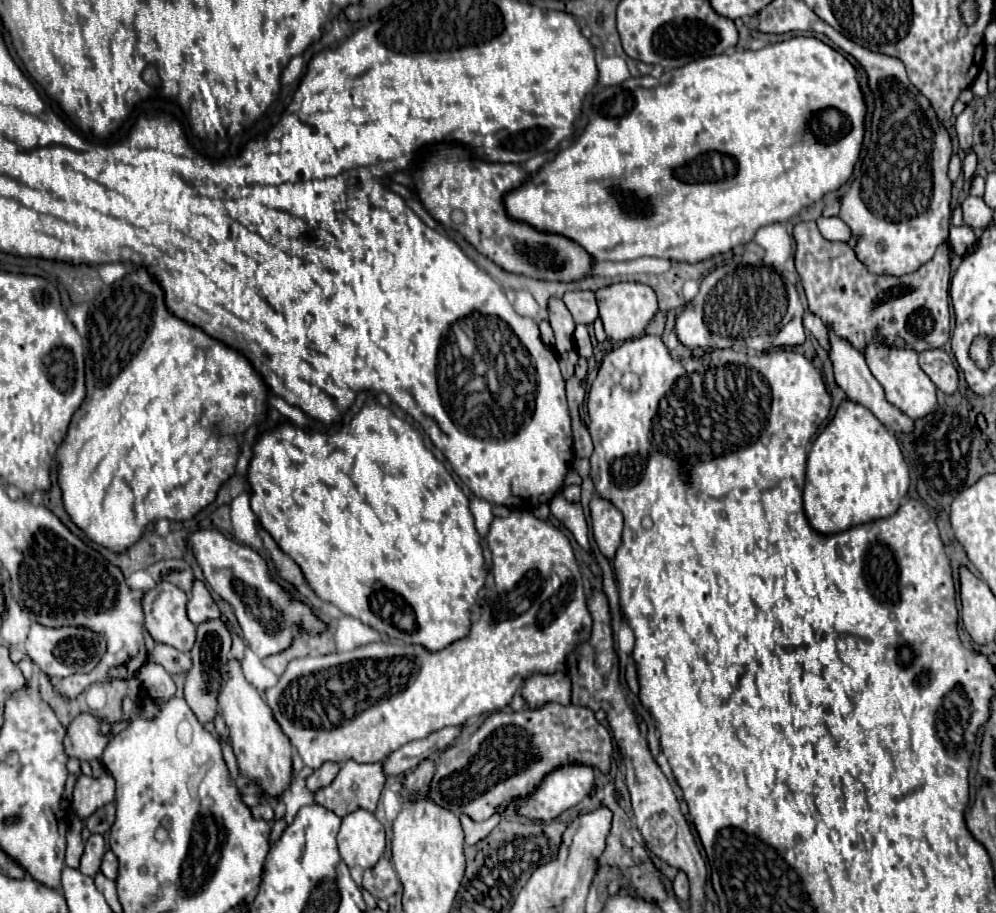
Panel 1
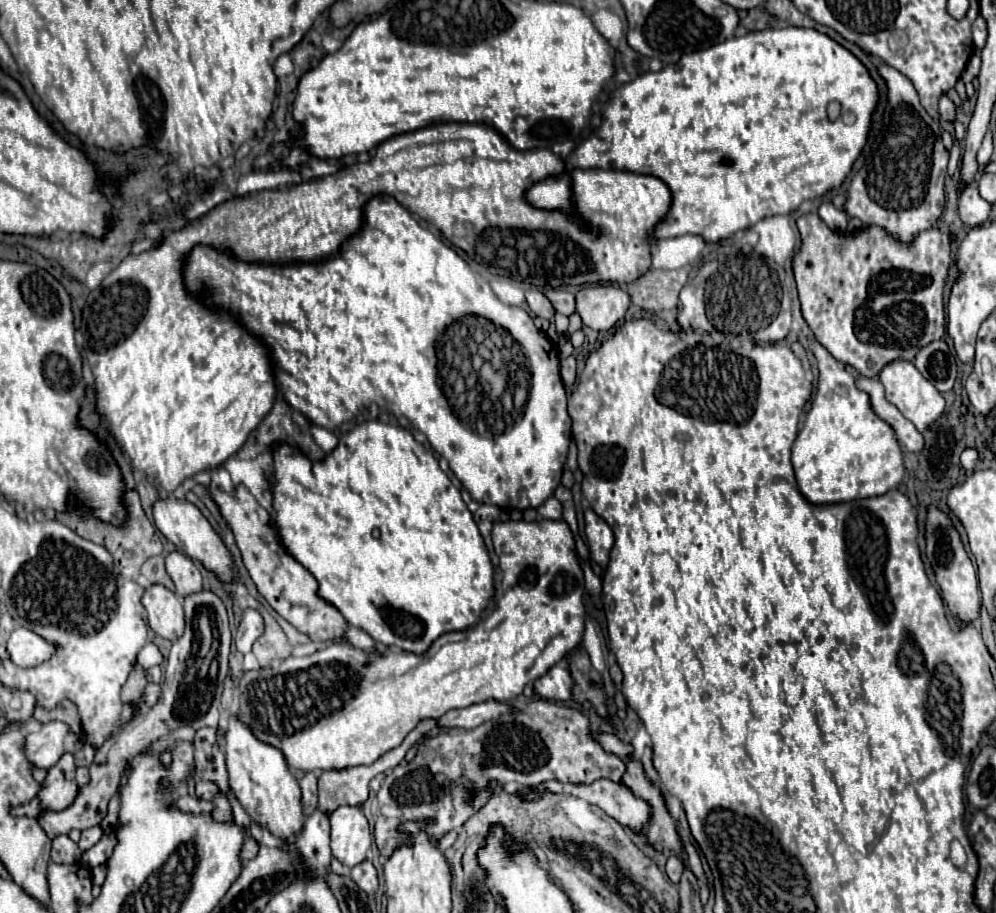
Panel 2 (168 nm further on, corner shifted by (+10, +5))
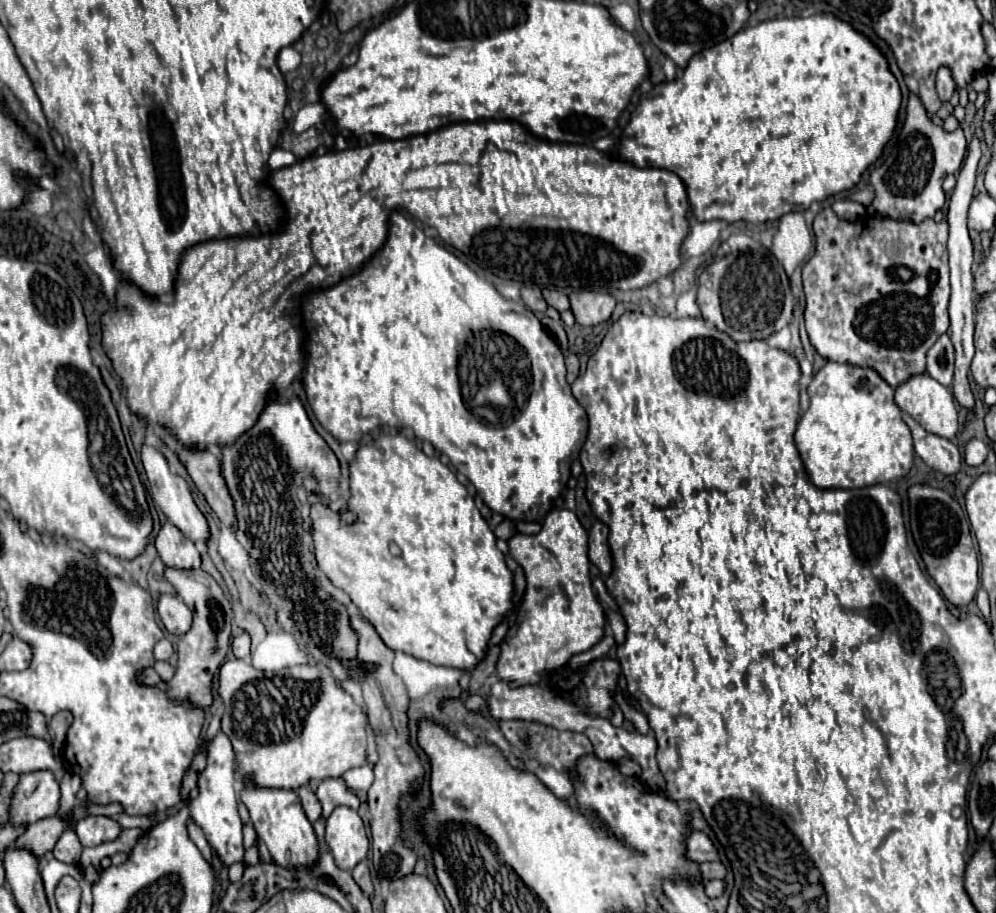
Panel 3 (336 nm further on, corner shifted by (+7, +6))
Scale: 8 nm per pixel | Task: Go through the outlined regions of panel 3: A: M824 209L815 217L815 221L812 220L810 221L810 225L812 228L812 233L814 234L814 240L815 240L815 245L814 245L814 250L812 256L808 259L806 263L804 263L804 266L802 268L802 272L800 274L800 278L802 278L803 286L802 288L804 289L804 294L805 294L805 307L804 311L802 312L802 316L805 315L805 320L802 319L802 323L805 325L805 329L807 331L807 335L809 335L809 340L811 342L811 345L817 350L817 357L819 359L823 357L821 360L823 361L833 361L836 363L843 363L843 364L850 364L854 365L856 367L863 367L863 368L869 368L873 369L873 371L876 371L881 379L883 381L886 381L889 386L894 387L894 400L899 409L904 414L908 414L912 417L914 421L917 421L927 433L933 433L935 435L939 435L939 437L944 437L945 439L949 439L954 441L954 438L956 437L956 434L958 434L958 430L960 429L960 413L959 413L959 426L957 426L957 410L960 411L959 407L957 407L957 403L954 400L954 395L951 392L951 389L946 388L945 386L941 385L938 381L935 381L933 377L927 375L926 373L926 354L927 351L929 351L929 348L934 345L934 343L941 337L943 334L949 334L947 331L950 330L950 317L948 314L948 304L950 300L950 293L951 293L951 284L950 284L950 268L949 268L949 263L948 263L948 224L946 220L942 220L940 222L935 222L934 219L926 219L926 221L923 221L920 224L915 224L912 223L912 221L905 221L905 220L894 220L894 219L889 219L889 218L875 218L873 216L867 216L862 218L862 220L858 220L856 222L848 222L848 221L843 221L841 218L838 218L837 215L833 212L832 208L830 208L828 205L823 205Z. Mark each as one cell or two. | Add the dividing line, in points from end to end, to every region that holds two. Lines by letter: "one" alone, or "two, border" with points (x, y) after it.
A: two, border (925, 372), (909, 376), (895, 388)

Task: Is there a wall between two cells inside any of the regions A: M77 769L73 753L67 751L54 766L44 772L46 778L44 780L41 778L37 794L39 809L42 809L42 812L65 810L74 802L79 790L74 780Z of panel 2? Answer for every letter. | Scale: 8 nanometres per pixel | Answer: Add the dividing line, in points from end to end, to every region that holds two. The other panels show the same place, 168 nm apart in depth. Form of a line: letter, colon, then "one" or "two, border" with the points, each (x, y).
A: one

